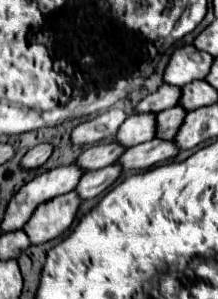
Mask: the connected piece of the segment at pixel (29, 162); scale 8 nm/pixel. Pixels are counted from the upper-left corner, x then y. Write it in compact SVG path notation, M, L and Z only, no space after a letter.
M40 143L40 145L36 145L36 147L26 151L26 155L22 157L20 165L24 169L38 169L38 167L42 167L46 163L46 159L50 155L52 155L52 145L50 143Z

